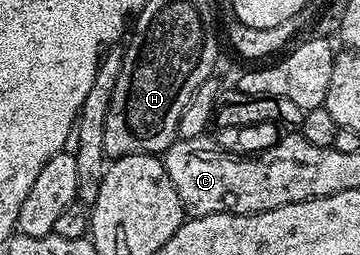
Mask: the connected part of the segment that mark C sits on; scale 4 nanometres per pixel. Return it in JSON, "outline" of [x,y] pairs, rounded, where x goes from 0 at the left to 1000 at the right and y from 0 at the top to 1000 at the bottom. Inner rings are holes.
{"outline":[[[803,518],[781,573],[761,588],[736,588],[728,604],[658,627],[653,608],[633,604],[597,545],[581,537],[494,537],[453,604],[464,690],[497,769],[506,827],[525,855],[589,839],[717,839],[733,824],[819,800],[825,761],[781,761],[781,729],[814,698],[814,682],[792,682],[792,667],[814,667],[814,651],[825,651],[825,620],[836,620],[836,651],[858,651],[858,667],[881,651],[881,682],[892,682],[881,714],[903,729],[903,651],[914,651],[922,573],[892,580],[892,604],[869,604],[869,588],[886,580],[858,565],[858,620],[847,620],[847,604],[836,604],[836,573],[847,573],[853,549],[833,522]],[[881,620],[903,620],[903,635],[881,635]]]}

